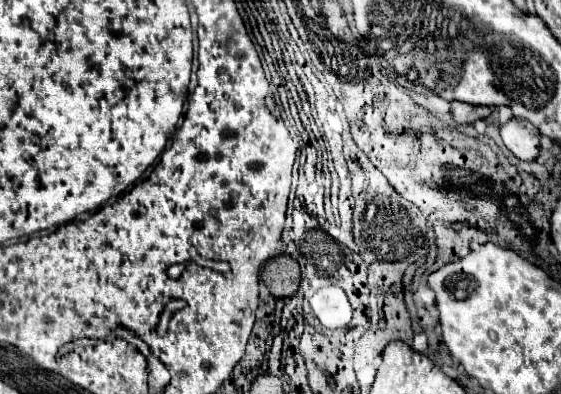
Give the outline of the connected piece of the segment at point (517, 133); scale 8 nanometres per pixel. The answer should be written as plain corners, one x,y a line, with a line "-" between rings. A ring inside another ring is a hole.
511,118
507,124
501,126
501,138
505,146
525,162
533,162
539,156
539,140
541,132
527,120

